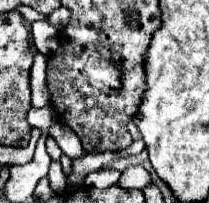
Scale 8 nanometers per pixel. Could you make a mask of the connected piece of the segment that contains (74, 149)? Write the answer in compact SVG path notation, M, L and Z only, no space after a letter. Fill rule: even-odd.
M62 121L54 123L50 129L48 129L50 137L56 139L56 143L60 145L60 149L70 157L70 159L80 159L86 155L80 139L76 137L76 133L72 129L68 129Z

